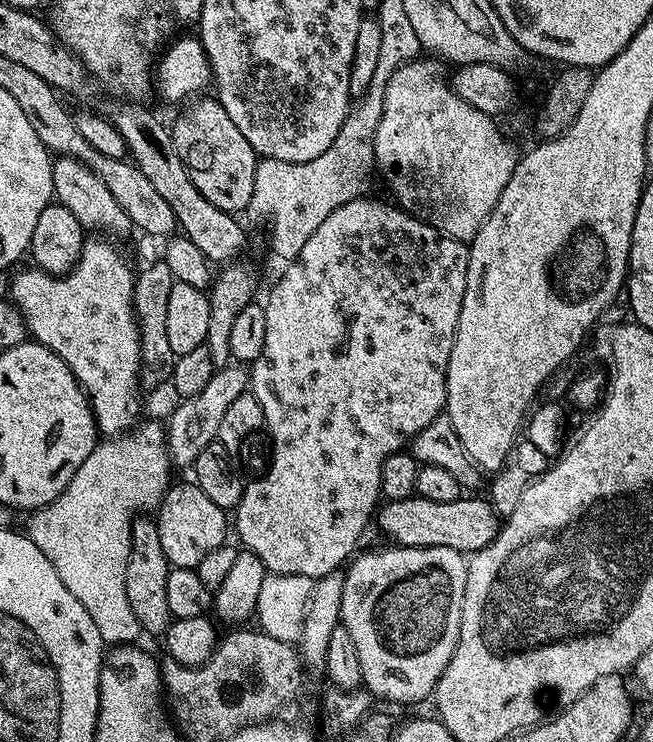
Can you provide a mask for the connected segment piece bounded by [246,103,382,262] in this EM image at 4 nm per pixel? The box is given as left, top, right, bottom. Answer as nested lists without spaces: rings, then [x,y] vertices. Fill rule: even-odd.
[[[353,103],[348,110],[338,138],[318,158],[310,162],[282,162],[257,159],[254,174],[254,194],[246,209],[247,223],[268,227],[268,244],[276,256],[291,262],[310,242],[310,234],[334,214],[338,206],[357,199],[360,192],[360,176],[364,176],[374,164],[372,140],[376,137],[378,122],[382,122],[382,108],[360,108]]]

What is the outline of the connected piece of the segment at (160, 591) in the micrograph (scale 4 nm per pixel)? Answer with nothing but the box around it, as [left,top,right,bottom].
[126,514,172,634]

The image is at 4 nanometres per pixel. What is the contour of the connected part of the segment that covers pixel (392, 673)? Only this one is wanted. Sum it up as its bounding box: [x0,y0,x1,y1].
[340,546,468,704]

